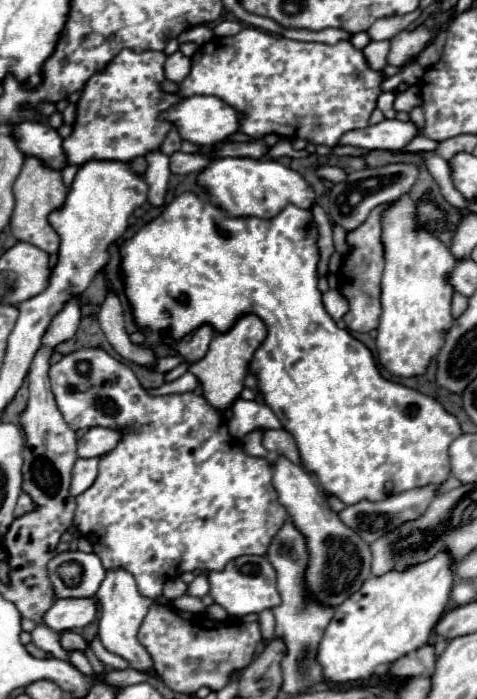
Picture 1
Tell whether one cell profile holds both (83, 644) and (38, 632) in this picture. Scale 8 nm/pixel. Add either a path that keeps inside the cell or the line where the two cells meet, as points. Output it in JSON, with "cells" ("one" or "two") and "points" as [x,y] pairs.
{"cells":"two","points":[[60,633],[60,644],[62,645],[62,648],[64,648],[64,650],[67,650],[69,653]]}

